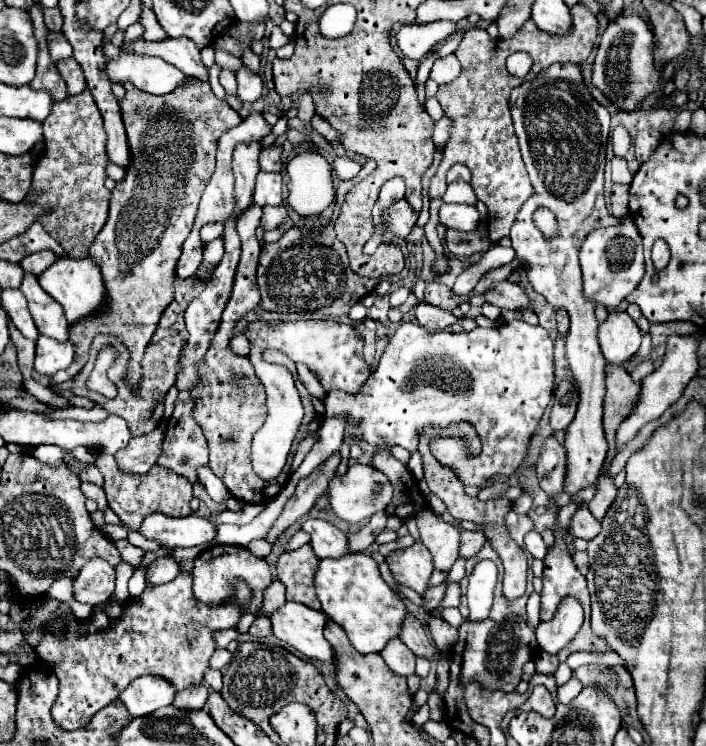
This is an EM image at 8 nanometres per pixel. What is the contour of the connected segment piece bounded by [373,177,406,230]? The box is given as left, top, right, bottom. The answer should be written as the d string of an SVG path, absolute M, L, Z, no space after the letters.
M401 177L390 179L382 186L378 200L373 208L373 221L378 230L381 230L382 226L380 217L383 209L388 208L392 202L404 198L405 190L405 182Z

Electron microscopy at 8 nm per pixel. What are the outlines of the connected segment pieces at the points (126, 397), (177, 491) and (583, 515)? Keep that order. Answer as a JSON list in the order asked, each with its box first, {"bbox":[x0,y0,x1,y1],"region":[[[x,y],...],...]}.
[{"bbox":[72,334,184,436],"region":[[[106,334],[106,338],[108,338],[108,344],[118,350],[118,360],[116,360],[116,364],[110,368],[110,374],[108,374],[108,376],[112,378],[112,382],[118,386],[118,396],[116,396],[114,400],[108,400],[108,398],[104,398],[102,394],[92,392],[92,390],[86,388],[88,376],[90,376],[90,372],[92,372],[92,368],[94,368],[94,358],[92,358],[92,356],[90,356],[90,360],[86,362],[86,366],[82,368],[82,372],[76,376],[76,382],[74,382],[74,386],[72,386],[72,392],[74,392],[76,396],[90,396],[98,406],[106,408],[108,412],[112,412],[112,414],[116,414],[116,416],[124,416],[124,420],[128,422],[128,428],[130,428],[132,436],[148,434],[148,430],[152,430],[154,426],[158,426],[158,422],[162,420],[162,414],[164,414],[164,404],[162,404],[162,402],[164,402],[164,394],[166,394],[168,388],[176,382],[176,364],[178,364],[178,358],[180,358],[180,350],[182,350],[182,346],[184,346],[184,340],[170,336],[170,338],[160,340],[158,344],[150,344],[150,346],[146,348],[146,352],[144,352],[144,358],[142,358],[144,380],[142,380],[142,384],[140,384],[136,390],[132,390],[132,388],[128,388],[128,384],[124,384],[124,378],[126,378],[126,374],[128,374],[128,360],[122,358],[122,346],[124,346],[124,342],[118,340],[118,336],[114,336],[114,334],[112,334],[112,336]]]},{"bbox":[96,452,192,530],"region":[[[100,452],[96,460],[98,470],[104,476],[104,492],[108,498],[108,506],[118,514],[118,518],[130,528],[138,530],[140,522],[144,516],[160,512],[166,516],[188,516],[190,514],[190,498],[192,498],[192,488],[190,482],[176,472],[164,468],[164,466],[152,466],[148,474],[126,474],[118,468],[116,460],[112,454]]]},{"bbox":[570,504,600,540],"region":[[[582,504],[576,508],[576,512],[570,518],[570,534],[590,540],[600,532],[600,522],[590,514],[588,506]]]}]

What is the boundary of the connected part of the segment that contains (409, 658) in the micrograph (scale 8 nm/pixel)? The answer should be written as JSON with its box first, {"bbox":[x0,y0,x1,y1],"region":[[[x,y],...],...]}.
{"bbox":[380,638,416,676],"region":[[[392,638],[388,640],[388,644],[384,646],[384,650],[380,652],[382,658],[386,660],[386,664],[390,666],[392,672],[408,676],[414,672],[414,660],[416,656],[406,648],[406,644],[400,638]]]}

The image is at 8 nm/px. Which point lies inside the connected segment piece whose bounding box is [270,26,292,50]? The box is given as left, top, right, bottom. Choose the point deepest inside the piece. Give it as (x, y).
(277, 38)

